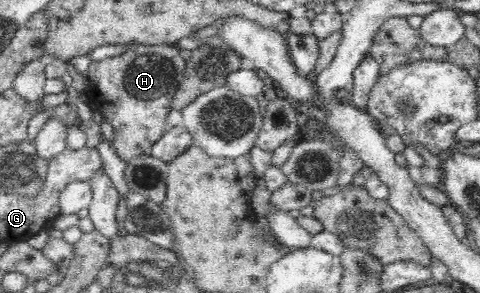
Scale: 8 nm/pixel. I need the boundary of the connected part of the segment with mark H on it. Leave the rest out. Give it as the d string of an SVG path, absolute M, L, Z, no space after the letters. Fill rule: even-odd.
M136 43L134 50L128 50L122 56L92 60L85 72L88 107L92 111L99 111L114 128L112 148L124 163L141 156L146 148L162 138L171 111L173 92L185 77L185 64L178 44Z

